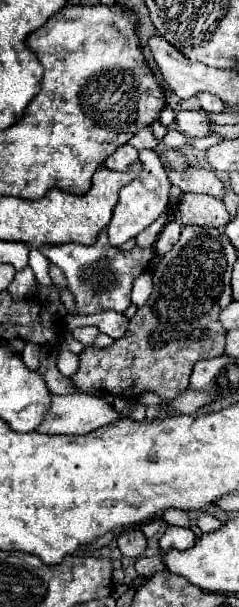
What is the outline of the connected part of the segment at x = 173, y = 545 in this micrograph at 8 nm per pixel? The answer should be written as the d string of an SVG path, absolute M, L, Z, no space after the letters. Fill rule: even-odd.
M168 526L168 530L160 538L160 552L166 554L168 550L188 550L196 542L196 536L190 528Z

